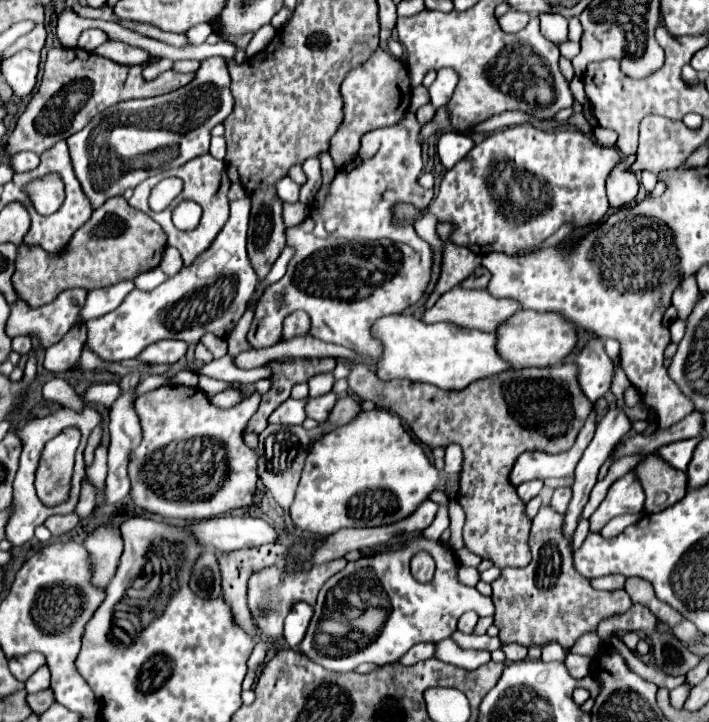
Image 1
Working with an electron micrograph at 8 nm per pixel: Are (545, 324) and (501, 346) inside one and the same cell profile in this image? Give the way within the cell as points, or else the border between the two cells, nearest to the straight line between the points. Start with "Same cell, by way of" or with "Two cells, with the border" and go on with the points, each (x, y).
Same cell, by way of (525, 336)

